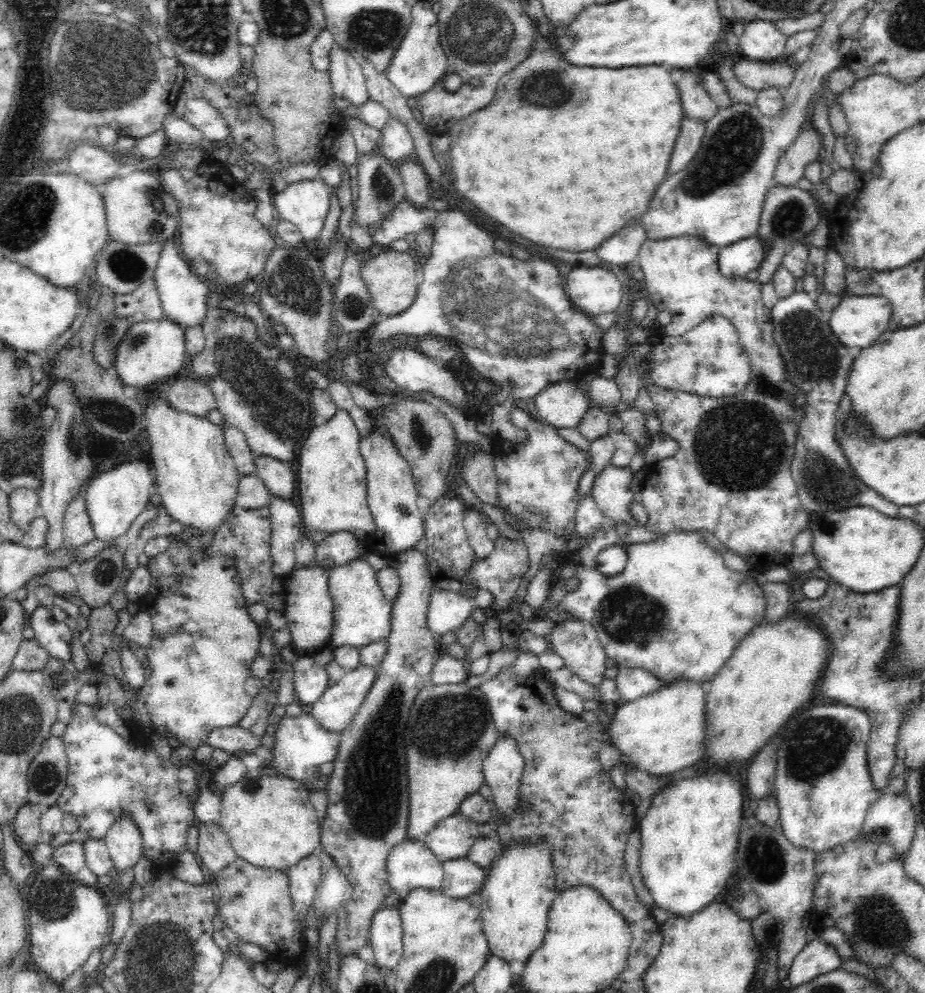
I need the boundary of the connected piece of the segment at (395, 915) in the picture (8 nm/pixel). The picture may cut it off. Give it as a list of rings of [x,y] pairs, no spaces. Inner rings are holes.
[[[382,905],[372,916],[368,944],[374,953],[375,966],[393,971],[403,956],[402,921],[397,906]]]

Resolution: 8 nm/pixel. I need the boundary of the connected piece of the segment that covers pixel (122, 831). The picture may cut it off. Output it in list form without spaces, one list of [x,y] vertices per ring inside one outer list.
[[[120,815],[105,837],[112,867],[116,872],[133,868],[143,856],[143,840],[130,815]]]

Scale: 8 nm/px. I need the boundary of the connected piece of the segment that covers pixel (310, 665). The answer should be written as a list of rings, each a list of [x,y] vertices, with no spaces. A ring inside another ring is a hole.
[[[299,656],[293,664],[294,692],[300,704],[314,704],[328,686],[326,669],[314,663],[312,656]]]

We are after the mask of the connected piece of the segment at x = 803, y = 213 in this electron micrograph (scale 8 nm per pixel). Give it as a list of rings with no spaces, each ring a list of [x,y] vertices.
[[[772,185],[764,198],[765,205],[762,206],[760,222],[756,237],[764,243],[764,256],[758,271],[757,280],[766,283],[773,280],[776,269],[781,265],[782,256],[787,248],[799,241],[807,240],[811,237],[812,231],[822,216],[817,208],[816,201],[810,191],[802,190],[798,186]]]

